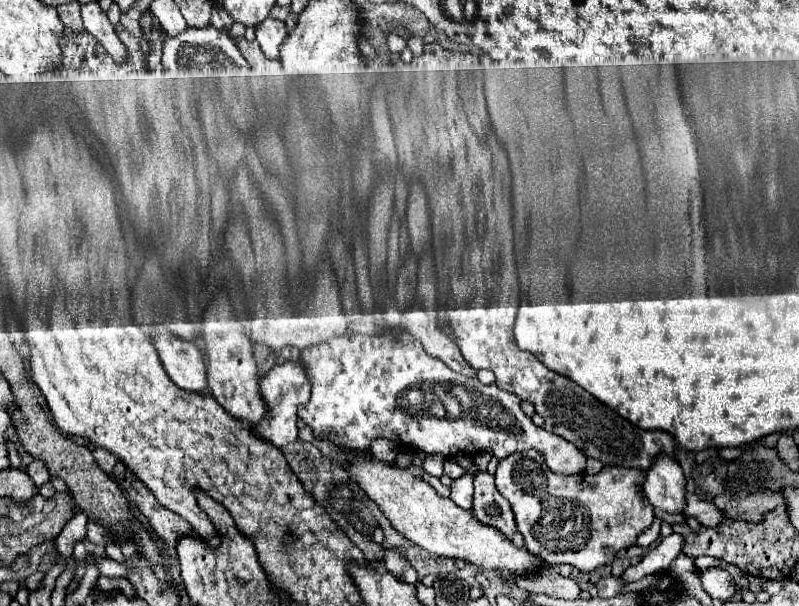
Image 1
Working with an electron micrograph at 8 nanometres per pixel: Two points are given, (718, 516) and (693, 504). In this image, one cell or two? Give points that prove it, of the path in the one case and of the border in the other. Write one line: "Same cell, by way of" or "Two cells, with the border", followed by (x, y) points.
Same cell, by way of (703, 508)

